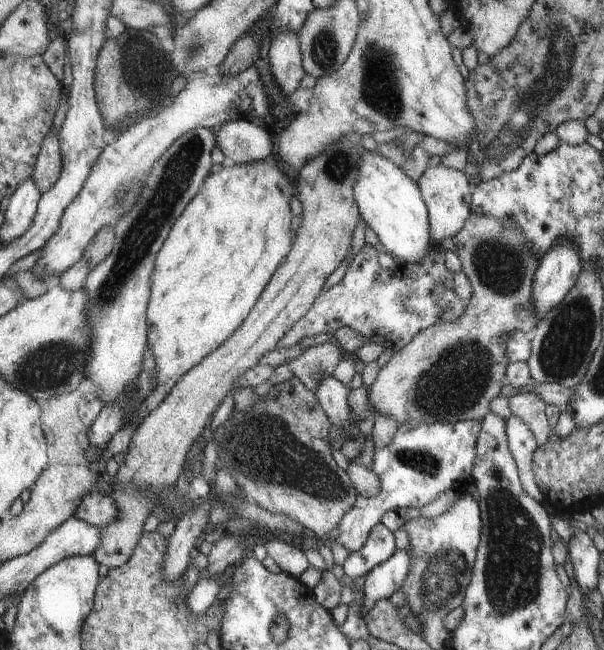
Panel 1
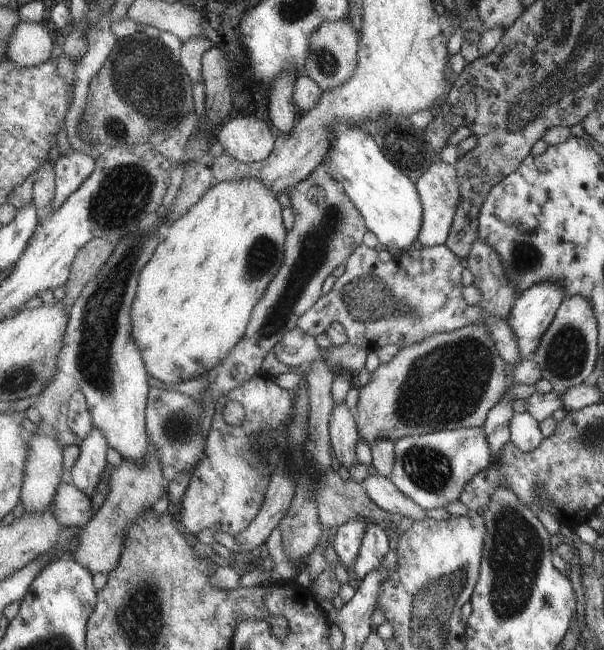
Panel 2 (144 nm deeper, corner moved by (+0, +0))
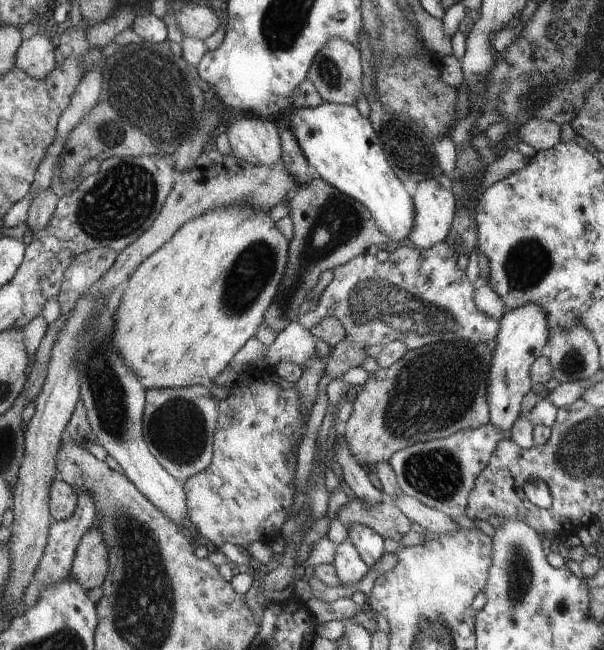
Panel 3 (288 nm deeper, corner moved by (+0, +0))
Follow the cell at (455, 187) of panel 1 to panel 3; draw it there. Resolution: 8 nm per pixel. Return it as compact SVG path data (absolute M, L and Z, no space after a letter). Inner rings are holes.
M441 174L441 178L423 180L423 182L415 184L415 188L411 188L411 190L413 190L413 202L417 208L417 216L413 222L413 230L407 238L413 242L413 246L427 250L427 248L443 242L453 226L453 216L457 214L457 198L453 194L453 182L451 182L451 176Z

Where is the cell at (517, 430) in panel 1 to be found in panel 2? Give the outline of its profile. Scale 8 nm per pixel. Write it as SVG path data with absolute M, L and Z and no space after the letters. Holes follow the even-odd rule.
M513 414L509 432L509 444L513 444L521 454L531 454L543 442L539 424L529 414Z

